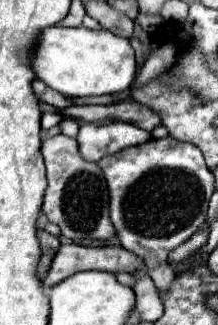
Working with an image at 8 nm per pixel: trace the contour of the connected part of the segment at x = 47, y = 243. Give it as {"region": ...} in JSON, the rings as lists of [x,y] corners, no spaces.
{"region":[[[39,230],[37,238],[39,238],[39,244],[41,244],[41,260],[37,264],[37,276],[45,278],[47,276],[45,272],[49,270],[49,264],[51,264],[53,256],[55,256],[55,252],[59,248],[59,238],[49,234],[49,232],[45,232],[45,230]]]}

